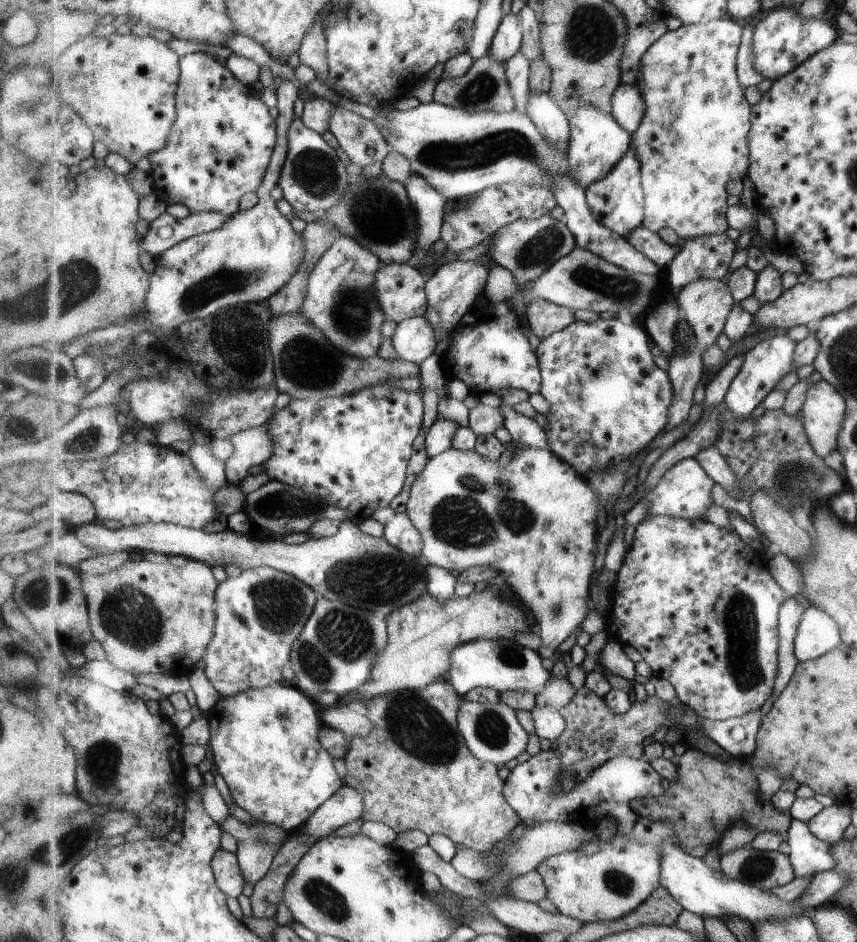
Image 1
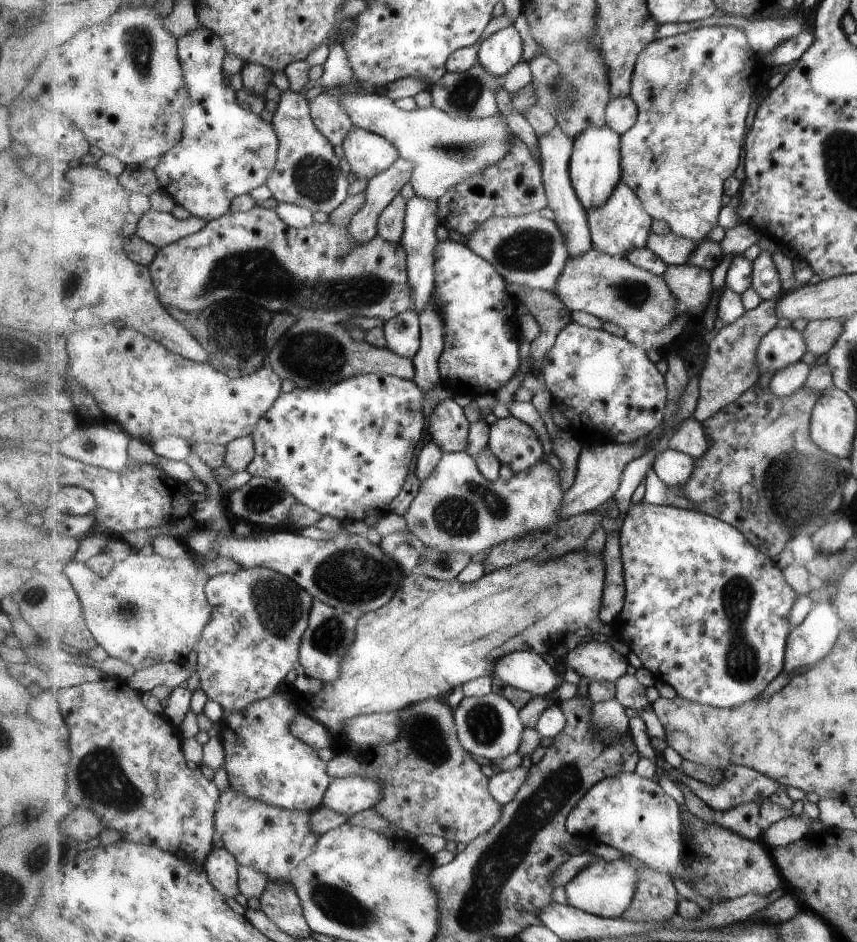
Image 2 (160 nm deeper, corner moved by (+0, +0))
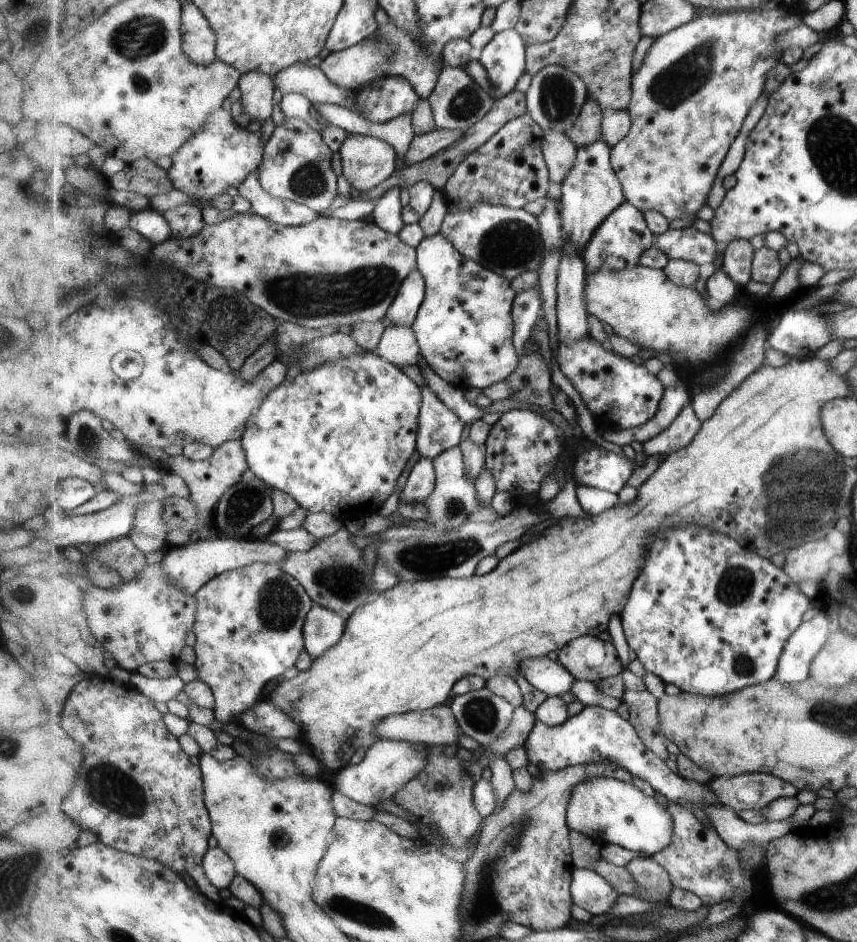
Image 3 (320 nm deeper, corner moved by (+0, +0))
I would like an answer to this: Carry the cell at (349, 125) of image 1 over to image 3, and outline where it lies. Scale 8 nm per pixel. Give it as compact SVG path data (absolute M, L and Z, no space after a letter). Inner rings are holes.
M371 134L349 135L339 150L343 175L351 186L370 193L398 170L398 151Z

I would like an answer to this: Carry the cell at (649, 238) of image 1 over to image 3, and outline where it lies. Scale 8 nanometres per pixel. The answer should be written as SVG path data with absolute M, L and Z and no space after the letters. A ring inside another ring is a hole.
M687 227L669 229L657 236L655 244L663 249L671 259L685 259L700 265L713 264L720 258L720 246L714 233L706 234Z

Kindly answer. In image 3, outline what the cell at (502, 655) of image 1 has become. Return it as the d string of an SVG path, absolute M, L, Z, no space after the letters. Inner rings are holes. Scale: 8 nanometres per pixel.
M545 655L531 657L520 664L522 678L527 679L535 688L545 692L548 697L560 697L569 692L576 677L558 660L553 661Z

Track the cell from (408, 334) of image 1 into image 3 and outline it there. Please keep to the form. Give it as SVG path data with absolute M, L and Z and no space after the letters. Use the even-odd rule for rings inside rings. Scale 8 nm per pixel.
M389 326L375 352L402 369L409 365L417 365L419 356L422 355L413 326Z

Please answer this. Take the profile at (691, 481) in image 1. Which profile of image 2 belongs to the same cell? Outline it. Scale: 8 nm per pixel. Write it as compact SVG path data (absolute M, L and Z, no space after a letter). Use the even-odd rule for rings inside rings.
M669 447L656 454L652 468L668 488L679 489L693 479L696 462L693 456Z

